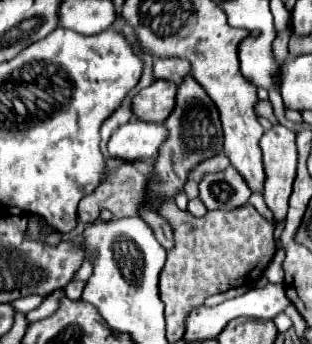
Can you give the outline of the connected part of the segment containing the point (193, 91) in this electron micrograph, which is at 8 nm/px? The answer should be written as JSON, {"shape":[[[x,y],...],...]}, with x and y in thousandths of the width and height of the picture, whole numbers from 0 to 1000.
{"shape":[[[599,218],[567,247],[561,311],[554,311],[548,334],[522,352],[522,363],[535,375],[535,404],[510,427],[510,451],[503,451],[503,462],[490,474],[490,497],[471,520],[465,584],[446,608],[446,625],[458,642],[484,648],[484,666],[490,666],[503,701],[542,730],[561,718],[554,660],[542,654],[542,642],[529,631],[510,625],[503,584],[510,590],[548,584],[567,561],[587,555],[587,544],[599,532],[599,509],[619,497],[619,485],[631,485],[644,468],[689,456],[715,439],[715,375],[708,375],[708,352],[702,352],[702,328],[696,328],[689,299],[676,294],[676,282],[657,270],[657,259],[612,218]]]}

